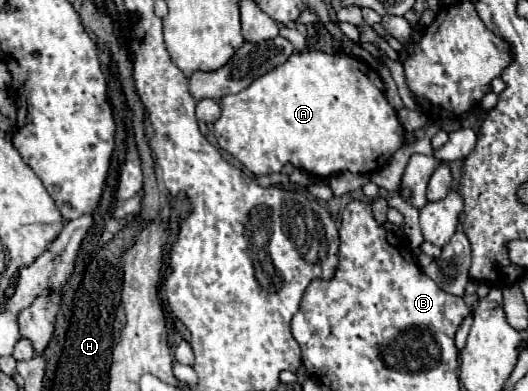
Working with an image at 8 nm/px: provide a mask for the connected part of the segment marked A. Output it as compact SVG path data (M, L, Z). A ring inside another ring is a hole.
M295 52L283 66L267 72L249 88L225 96L221 106L223 112L215 122L215 138L223 150L233 154L253 174L279 172L289 162L319 178L343 170L369 174L383 168L403 146L403 128L395 108L387 102L381 76L365 62L345 54Z

